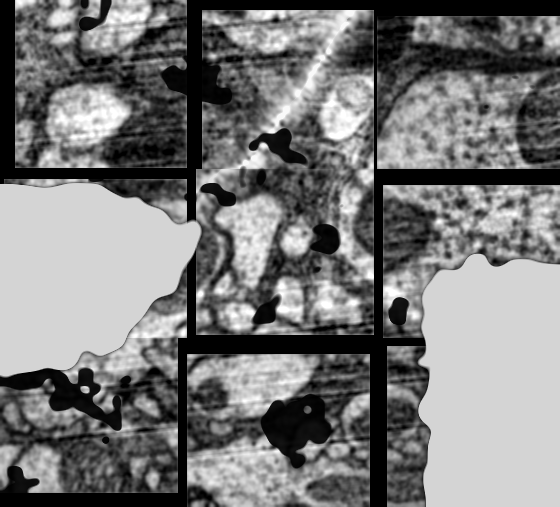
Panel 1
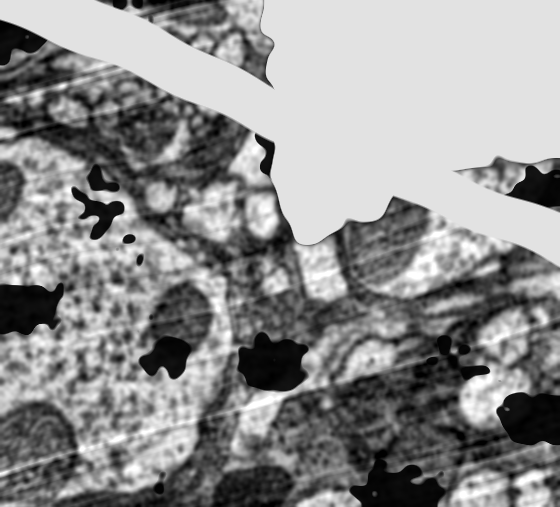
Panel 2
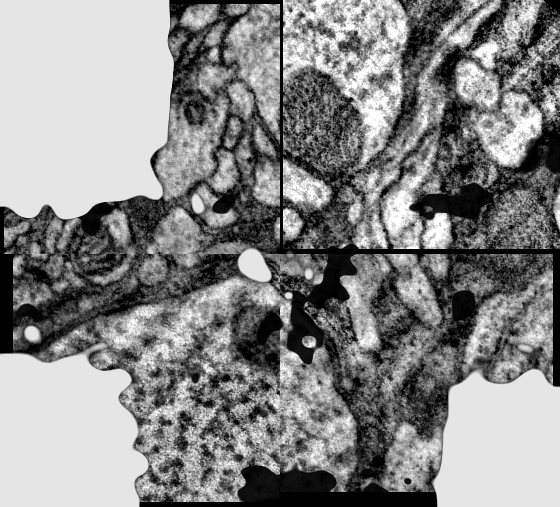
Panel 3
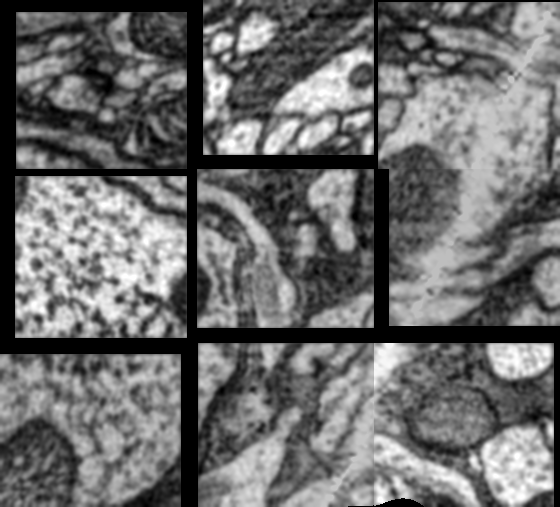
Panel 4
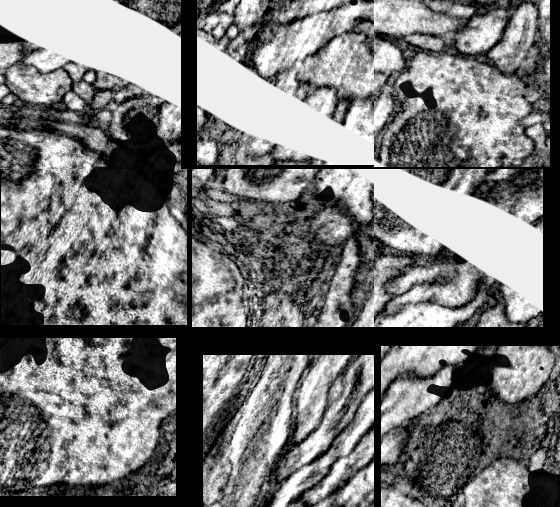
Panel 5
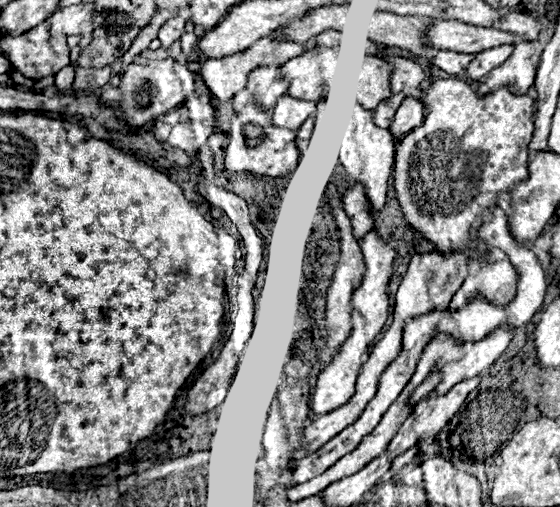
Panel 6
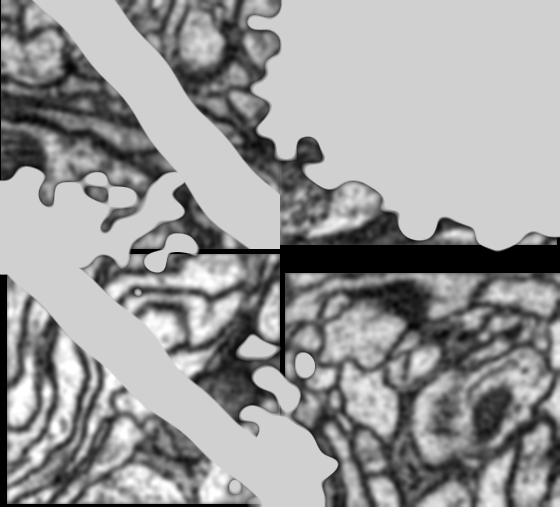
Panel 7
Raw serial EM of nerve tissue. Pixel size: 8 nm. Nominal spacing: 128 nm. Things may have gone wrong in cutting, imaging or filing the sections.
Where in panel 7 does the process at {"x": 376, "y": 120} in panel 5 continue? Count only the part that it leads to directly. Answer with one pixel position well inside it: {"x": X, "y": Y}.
{"x": 425, "y": 361}

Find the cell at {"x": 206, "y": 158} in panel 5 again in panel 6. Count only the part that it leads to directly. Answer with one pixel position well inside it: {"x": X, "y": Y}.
{"x": 195, "y": 110}

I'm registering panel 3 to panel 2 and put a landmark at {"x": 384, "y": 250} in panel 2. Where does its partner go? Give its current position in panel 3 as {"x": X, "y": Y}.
{"x": 334, "y": 142}

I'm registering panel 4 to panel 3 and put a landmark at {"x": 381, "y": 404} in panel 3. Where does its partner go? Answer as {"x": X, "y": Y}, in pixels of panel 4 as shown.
{"x": 234, "y": 441}

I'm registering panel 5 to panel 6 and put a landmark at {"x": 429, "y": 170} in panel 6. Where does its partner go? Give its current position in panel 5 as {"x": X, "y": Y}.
{"x": 420, "y": 153}

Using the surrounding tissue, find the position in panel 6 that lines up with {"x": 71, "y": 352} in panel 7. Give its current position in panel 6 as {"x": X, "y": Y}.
{"x": 400, "y": 350}

